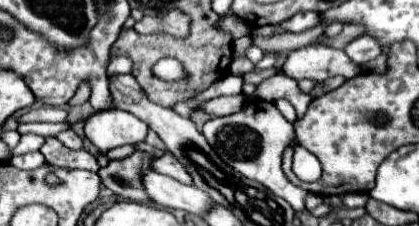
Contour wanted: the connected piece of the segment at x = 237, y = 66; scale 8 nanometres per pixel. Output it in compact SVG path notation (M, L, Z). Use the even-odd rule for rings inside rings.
M234 58L228 68L230 74L246 74L250 70L254 70L254 64L248 58Z

